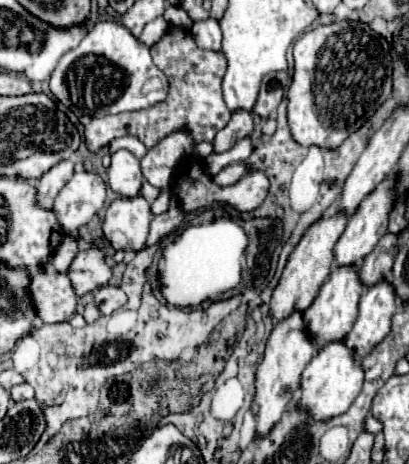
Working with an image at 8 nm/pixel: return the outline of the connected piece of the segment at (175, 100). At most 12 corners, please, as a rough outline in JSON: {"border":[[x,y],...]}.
{"border":[[170,25],[150,49],[170,81],[150,109],[92,119],[90,153],[132,135],[146,149],[186,129],[212,143],[230,121],[222,51]]}

